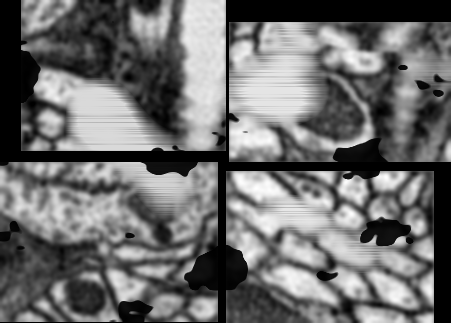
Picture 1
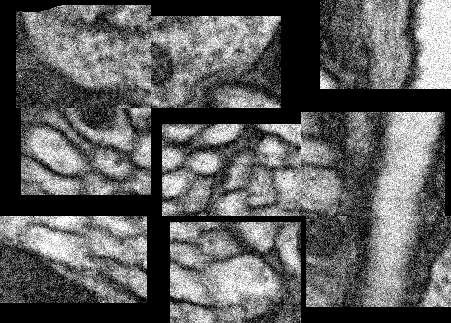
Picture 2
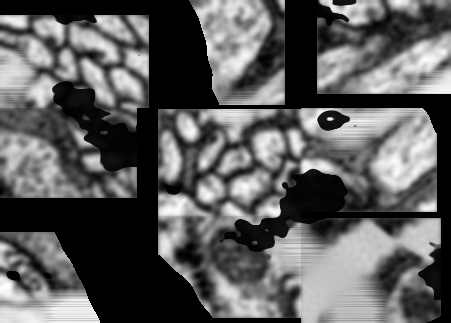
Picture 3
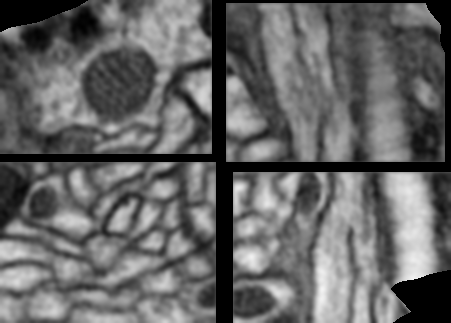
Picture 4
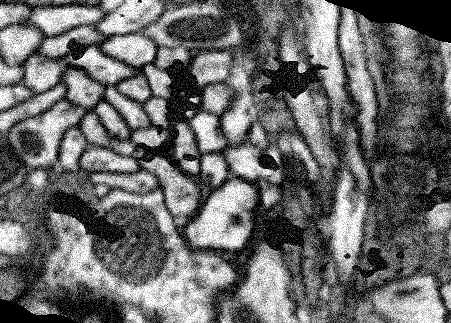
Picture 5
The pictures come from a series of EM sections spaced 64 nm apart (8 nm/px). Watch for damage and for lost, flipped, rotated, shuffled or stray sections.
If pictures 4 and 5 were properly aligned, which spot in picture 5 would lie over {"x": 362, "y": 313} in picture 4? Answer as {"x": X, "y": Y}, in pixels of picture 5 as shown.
{"x": 329, "y": 35}

